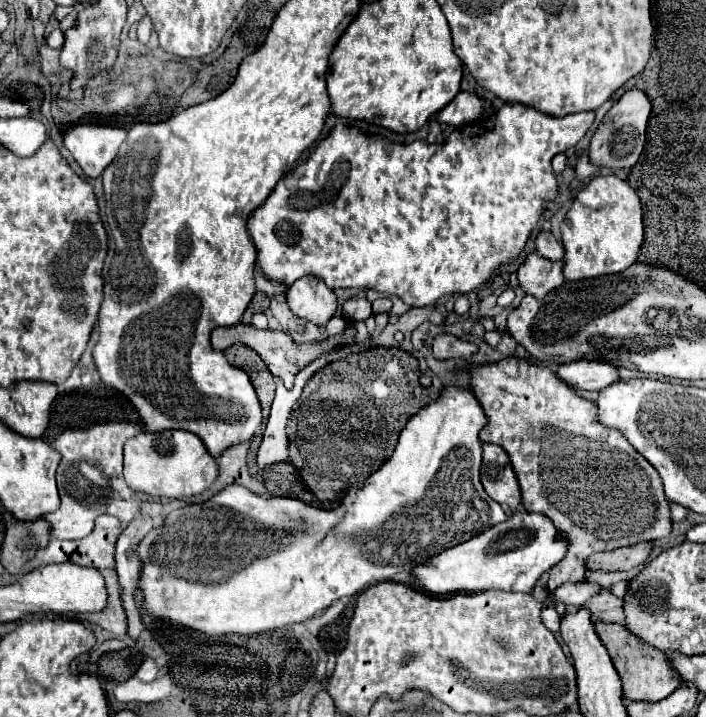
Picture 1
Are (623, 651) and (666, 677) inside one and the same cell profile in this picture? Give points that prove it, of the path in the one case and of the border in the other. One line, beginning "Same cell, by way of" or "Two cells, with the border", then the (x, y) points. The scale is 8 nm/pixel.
Same cell, by way of (644, 660)

